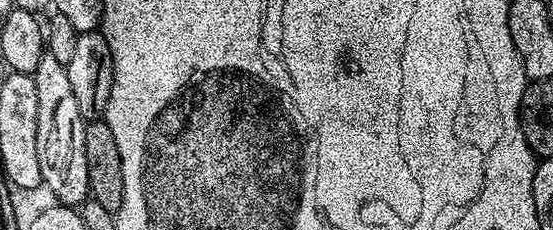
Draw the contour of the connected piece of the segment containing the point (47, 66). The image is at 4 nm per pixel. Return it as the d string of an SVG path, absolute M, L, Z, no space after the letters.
M45 51L39 66L32 73L35 90L39 90L39 170L41 183L53 191L54 201L65 206L80 206L90 199L87 178L87 150L83 146L83 134L87 123L79 114L75 93L71 90L71 78L67 78L65 66Z

